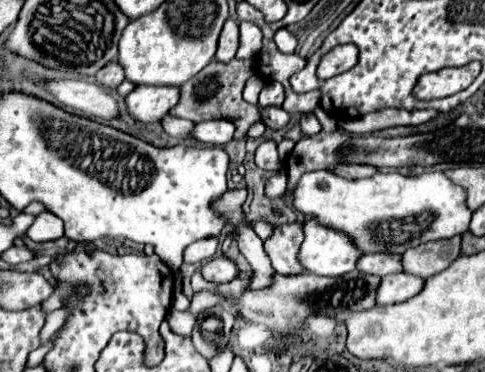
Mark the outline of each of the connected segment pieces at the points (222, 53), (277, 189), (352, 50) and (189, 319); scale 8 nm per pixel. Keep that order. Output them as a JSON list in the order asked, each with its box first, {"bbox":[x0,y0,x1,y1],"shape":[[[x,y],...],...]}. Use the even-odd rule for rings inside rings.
[{"bbox":[215,20,239,62],"shape":[[[227,20],[219,38],[219,48],[215,58],[219,62],[229,62],[231,58],[235,58],[237,46],[239,46],[239,26],[233,20]]]},{"bbox":[265,172,287,198],"shape":[[[281,172],[270,178],[265,186],[265,195],[269,198],[277,198],[287,191],[287,174]]]},{"bbox":[317,44,357,80],"shape":[[[353,44],[335,46],[321,58],[317,76],[319,76],[319,80],[327,80],[327,78],[333,78],[335,74],[341,74],[341,72],[353,68],[355,64],[357,64],[357,46],[353,46]]]},{"bbox":[167,310,195,336],"shape":[[[171,310],[169,316],[167,316],[167,322],[169,326],[173,328],[175,334],[181,334],[181,336],[191,336],[189,330],[193,330],[195,326],[195,316],[189,312],[189,310],[183,310],[183,312],[177,312],[177,310]],[[187,330],[187,332],[185,332]]]}]

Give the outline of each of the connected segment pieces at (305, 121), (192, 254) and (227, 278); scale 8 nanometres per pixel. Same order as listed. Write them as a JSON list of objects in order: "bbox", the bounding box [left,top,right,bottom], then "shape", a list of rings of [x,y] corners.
[{"bbox":[301,114,321,136],"shape":[[[307,114],[307,116],[301,116],[301,128],[303,128],[303,132],[307,136],[313,136],[313,134],[317,134],[321,130],[321,124],[315,118],[315,114]]]},{"bbox":[185,238,219,264],"shape":[[[217,238],[199,240],[199,242],[195,242],[195,244],[191,244],[191,246],[185,248],[185,262],[187,264],[197,264],[197,262],[209,260],[209,258],[215,256],[217,246],[219,246],[219,240]]]},{"bbox":[201,256,239,284],"shape":[[[219,256],[219,258],[213,258],[209,262],[203,264],[201,272],[205,274],[205,280],[209,282],[215,282],[215,284],[221,284],[221,282],[231,282],[239,276],[239,268],[233,260],[225,258],[225,256]]]}]

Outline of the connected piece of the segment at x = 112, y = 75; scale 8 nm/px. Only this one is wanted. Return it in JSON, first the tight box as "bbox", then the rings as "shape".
{"bbox":[97,62,125,88],"shape":[[[109,62],[101,72],[97,72],[97,82],[103,84],[105,88],[117,88],[125,80],[123,66],[119,62]]]}

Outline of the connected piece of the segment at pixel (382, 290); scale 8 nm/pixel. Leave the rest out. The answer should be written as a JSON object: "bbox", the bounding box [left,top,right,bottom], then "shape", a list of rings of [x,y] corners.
{"bbox":[377,272,425,304],"shape":[[[397,272],[383,276],[381,286],[377,290],[377,304],[397,304],[417,296],[425,286],[425,280],[419,276],[411,276],[407,272]]]}

